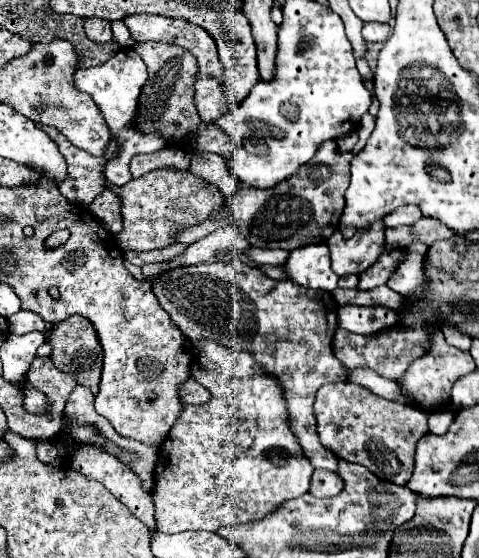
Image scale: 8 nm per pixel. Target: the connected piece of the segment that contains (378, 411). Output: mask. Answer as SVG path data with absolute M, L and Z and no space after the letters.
M342 380L342 382L326 384L316 392L314 414L318 420L318 436L320 436L320 442L324 448L334 452L338 458L366 466L380 480L390 480L394 484L406 486L406 482L410 480L412 470L414 470L416 442L420 440L422 434L428 432L428 424L426 424L426 420L430 416L428 412L418 412L416 408L408 408L408 406L392 406L390 400L376 396L368 388L364 388L352 380Z

